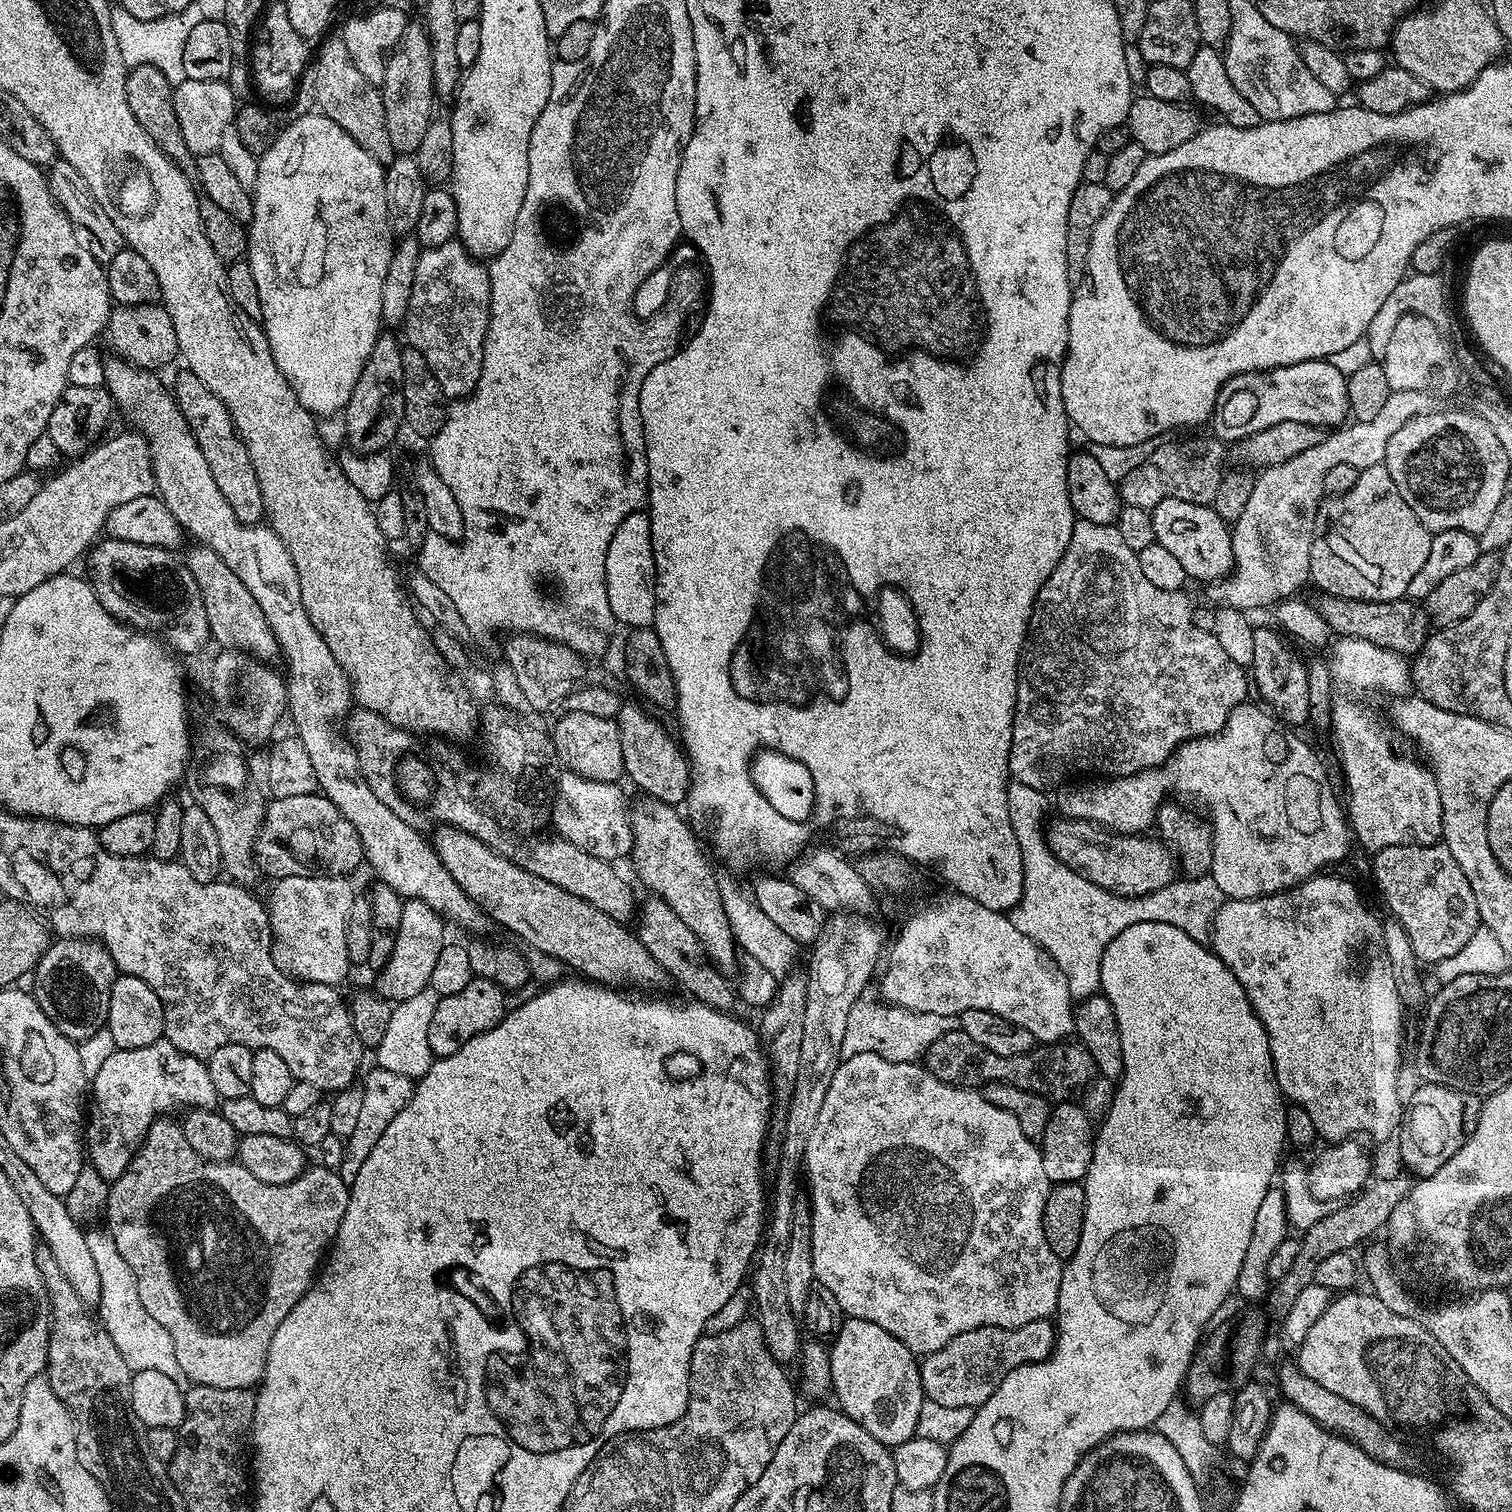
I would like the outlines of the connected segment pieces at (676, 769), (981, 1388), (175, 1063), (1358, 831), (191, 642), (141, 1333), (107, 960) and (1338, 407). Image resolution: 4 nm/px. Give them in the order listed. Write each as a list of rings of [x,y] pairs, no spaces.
[[[621,703],[620,712],[614,718],[618,726],[618,738],[622,738],[622,758],[624,759],[624,776],[632,779],[644,791],[645,797],[661,800],[673,806],[680,806],[688,799],[688,790],[692,786],[692,769],[687,755],[672,736],[651,716],[651,711],[643,712],[636,704]]]
[[[1051,1319],[1039,1320],[1038,1322],[1026,1322],[1026,1326],[1017,1328],[999,1328],[998,1326],[986,1326],[978,1330],[966,1330],[966,1334],[958,1334],[942,1350],[932,1352],[923,1357],[920,1364],[920,1377],[924,1387],[925,1397],[934,1402],[939,1402],[941,1406],[966,1406],[970,1409],[977,1409],[998,1390],[1002,1378],[1010,1374],[1018,1366],[1026,1366],[1034,1362],[1042,1362],[1052,1353],[1052,1348],[1056,1345],[1056,1326]]]
[[[163,1038],[150,1046],[117,1048],[106,1062],[102,1062],[98,1074],[90,1078],[90,1111],[86,1116],[86,1156],[90,1166],[98,1170],[104,1180],[117,1180],[126,1166],[130,1166],[155,1120],[176,1114],[172,1112],[183,1113],[189,1108],[216,1108],[217,1104],[214,1081],[210,1079],[210,1070],[201,1057],[186,1054]]]
[[[1337,699],[1332,705],[1332,744],[1344,767],[1344,784],[1348,787],[1346,818],[1355,843],[1357,840],[1372,854],[1386,846],[1434,844],[1444,835],[1442,798],[1431,768],[1399,756],[1392,745],[1393,733],[1384,724],[1356,700]]]
[[[111,538],[101,539],[99,542],[92,545],[90,551],[87,553],[86,561],[88,560],[88,572],[86,571],[86,579],[89,584],[92,585],[92,589],[94,590],[94,594],[98,598],[98,602],[102,602],[102,606],[108,611],[111,612],[113,616],[116,617],[117,620],[137,629],[143,630],[149,634],[155,634],[157,637],[162,638],[163,643],[168,645],[175,653],[181,654],[180,652],[185,652],[186,655],[192,656],[195,652],[200,652],[204,648],[204,643],[209,643],[210,640],[210,622],[206,622],[206,602],[202,602],[202,590],[198,590],[198,582],[194,582],[194,574],[190,574],[190,570],[188,569],[187,563],[183,559],[180,560],[176,557],[177,553],[175,551],[169,550],[167,548],[155,548],[154,546],[142,546],[138,542],[122,542],[121,540],[113,540]]]
[[[89,1227],[85,1238],[90,1248],[91,1257],[98,1268],[101,1282],[101,1298],[98,1303],[98,1319],[103,1324],[106,1334],[110,1334],[110,1342],[118,1346],[118,1354],[126,1361],[132,1373],[142,1370],[158,1370],[166,1374],[180,1389],[187,1389],[190,1382],[186,1374],[182,1374],[182,1366],[178,1366],[178,1358],[174,1354],[174,1342],[170,1334],[156,1321],[146,1306],[142,1306],[142,1298],[138,1298],[138,1286],[134,1282],[134,1270],[126,1266],[126,1258],[118,1254],[118,1246],[114,1246],[114,1238],[103,1227]]]
[[[69,936],[56,938],[44,950],[44,956],[36,963],[34,995],[38,1006],[50,1018],[50,1022],[66,1039],[82,1042],[90,1034],[106,1027],[110,1010],[110,990],[118,973],[114,958],[99,940]]]
[[[1310,358],[1306,362],[1277,365],[1264,372],[1236,373],[1234,378],[1223,381],[1219,394],[1213,399],[1213,414],[1210,418],[1211,432],[1217,440],[1233,444],[1242,437],[1269,429],[1281,422],[1305,422],[1323,428],[1336,428],[1343,425],[1349,417],[1349,394],[1347,377],[1334,368],[1329,360]]]

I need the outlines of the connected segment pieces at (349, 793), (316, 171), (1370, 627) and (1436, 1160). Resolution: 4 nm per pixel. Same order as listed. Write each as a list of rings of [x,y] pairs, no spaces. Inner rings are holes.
[[[108,358],[104,362],[104,387],[111,394],[113,405],[119,411],[120,408],[124,411],[125,418],[132,423],[129,425],[148,441],[148,449],[152,455],[152,473],[156,479],[156,492],[160,499],[164,501],[170,514],[174,514],[181,529],[187,535],[189,532],[193,536],[193,541],[214,550],[214,554],[218,554],[222,558],[222,562],[226,562],[226,566],[230,566],[230,570],[234,570],[234,574],[238,574],[242,586],[246,586],[246,590],[250,590],[250,594],[254,594],[254,602],[258,602],[262,614],[266,614],[266,622],[270,622],[270,630],[274,630],[274,638],[280,647],[282,661],[284,660],[285,666],[288,667],[288,672],[286,671],[287,707],[290,709],[290,716],[292,712],[293,722],[296,723],[294,732],[306,746],[306,754],[310,754],[310,766],[314,766],[319,791],[326,798],[330,798],[330,802],[334,802],[334,806],[338,806],[338,810],[342,810],[342,814],[346,814],[350,826],[354,826],[354,830],[358,830],[358,838],[364,847],[367,867],[372,867],[380,875],[377,876],[379,883],[390,886],[405,900],[426,902],[426,906],[433,908],[439,916],[444,917],[445,921],[452,923],[453,920],[454,923],[461,924],[464,928],[473,928],[476,934],[483,933],[480,931],[483,930],[484,924],[486,925],[484,913],[462,890],[462,886],[458,886],[458,882],[454,882],[454,878],[450,878],[450,870],[446,870],[446,866],[442,866],[435,848],[426,839],[425,833],[406,826],[406,822],[402,822],[402,818],[398,818],[398,814],[394,814],[394,810],[390,810],[388,807],[382,806],[382,802],[378,802],[374,790],[370,790],[370,786],[358,766],[358,754],[356,749],[352,747],[352,741],[348,739],[347,735],[342,734],[341,729],[340,732],[336,729],[336,723],[340,719],[341,723],[353,711],[352,687],[342,670],[342,666],[338,666],[338,662],[334,662],[334,654],[330,654],[330,646],[326,646],[322,634],[318,634],[318,630],[314,630],[314,622],[310,622],[310,614],[306,614],[306,606],[302,606],[302,590],[298,586],[298,570],[290,558],[290,550],[286,550],[286,546],[282,546],[282,538],[278,538],[278,534],[274,534],[271,527],[265,526],[263,523],[247,524],[236,517],[230,502],[226,502],[222,490],[218,490],[218,482],[214,482],[214,474],[210,474],[210,462],[206,462],[198,442],[192,436],[192,431],[182,414],[182,410],[176,405],[175,395],[169,389],[167,392],[160,385],[160,380],[156,376],[159,375],[155,371],[135,368],[133,364],[128,364],[119,358]]]
[[[309,114],[285,123],[275,133],[268,149],[258,156],[258,182],[252,192],[254,214],[251,224],[247,225],[248,250],[246,259],[250,270],[254,270],[254,282],[258,285],[258,298],[262,298],[262,314],[260,320],[266,338],[270,342],[270,350],[274,354],[274,362],[278,362],[278,370],[290,382],[298,402],[306,406],[306,410],[323,418],[331,412],[339,413],[348,404],[350,394],[354,390],[354,382],[358,382],[358,374],[362,374],[362,366],[366,366],[366,358],[370,358],[370,350],[374,350],[374,342],[382,331],[382,281],[386,278],[386,269],[390,266],[394,235],[388,225],[386,210],[386,193],[384,191],[385,165],[380,164],[346,130],[338,126],[330,118],[319,114]]]
[[[1321,595],[1318,609],[1337,637],[1362,638],[1362,642],[1374,642],[1386,650],[1394,650],[1399,656],[1411,658],[1424,645],[1430,635],[1430,621],[1427,612],[1419,603],[1407,598],[1370,602],[1354,598],[1338,598]]]
[[[1437,1084],[1419,1085],[1420,1089],[1412,1096],[1412,1101],[1407,1101],[1406,1115],[1398,1129],[1398,1141],[1400,1140],[1400,1160],[1405,1164],[1407,1171],[1413,1177],[1423,1178],[1433,1176],[1437,1172],[1443,1172],[1444,1168],[1452,1163],[1454,1154],[1458,1154],[1460,1147],[1464,1145],[1466,1139],[1466,1124],[1464,1128],[1464,1112],[1479,1113],[1482,1103],[1481,1097],[1472,1096],[1469,1092],[1459,1092],[1446,1086]]]

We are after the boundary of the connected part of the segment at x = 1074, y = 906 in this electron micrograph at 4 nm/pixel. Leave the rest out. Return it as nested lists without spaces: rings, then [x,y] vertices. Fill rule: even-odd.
[[[1012,780],[1008,786],[1010,826],[1014,826],[1014,838],[1018,838],[1018,846],[1022,850],[1022,870],[1024,871],[1022,898],[1019,904],[1011,909],[1010,915],[1014,926],[1018,926],[1018,930],[1022,930],[1026,938],[1040,945],[1050,957],[1051,963],[1060,969],[1068,980],[1073,1001],[1082,1001],[1087,996],[1097,995],[1101,991],[1102,954],[1106,946],[1110,946],[1110,942],[1114,942],[1114,938],[1118,938],[1118,934],[1126,930],[1126,926],[1134,926],[1138,922],[1166,922],[1170,926],[1178,926],[1178,930],[1188,932],[1190,938],[1197,940],[1199,944],[1209,943],[1212,923],[1226,899],[1212,875],[1177,878],[1168,887],[1145,896],[1116,896],[1112,892],[1102,890],[1082,874],[1070,870],[1049,850],[1046,819],[1044,820],[1044,815],[1048,812],[1048,796],[1049,793],[1045,789],[1026,786],[1017,780]]]

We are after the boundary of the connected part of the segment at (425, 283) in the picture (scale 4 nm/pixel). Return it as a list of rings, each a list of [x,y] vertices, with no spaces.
[[[458,238],[442,242],[442,246],[424,248],[418,258],[418,267],[414,270],[414,290],[410,293],[410,310],[406,314],[402,331],[408,335],[407,347],[418,350],[426,358],[426,366],[434,370],[438,386],[442,386],[445,397],[455,402],[470,396],[478,386],[482,374],[482,354],[484,339],[490,318],[490,278],[488,269],[466,250]]]

